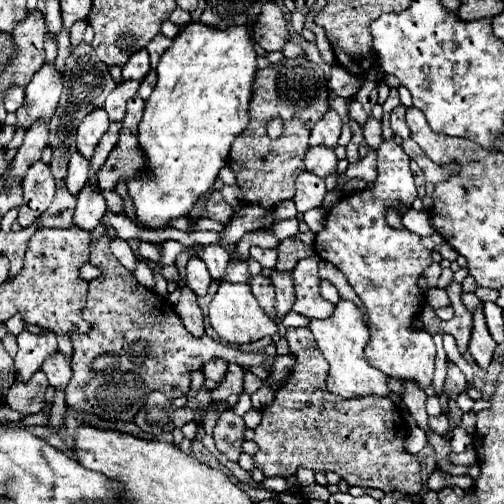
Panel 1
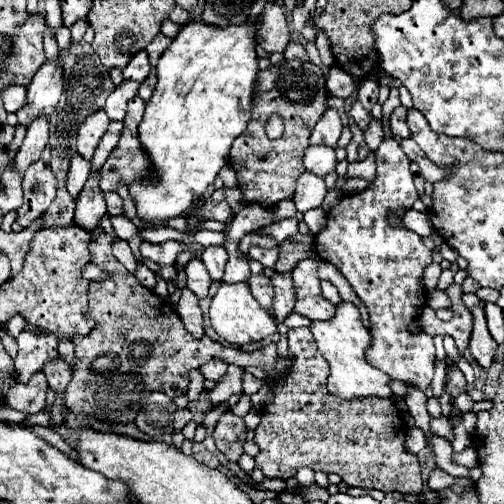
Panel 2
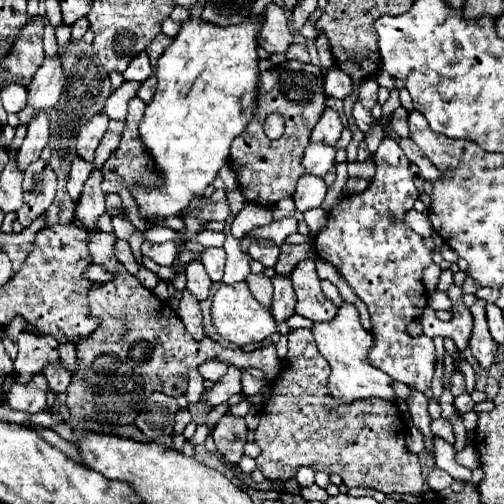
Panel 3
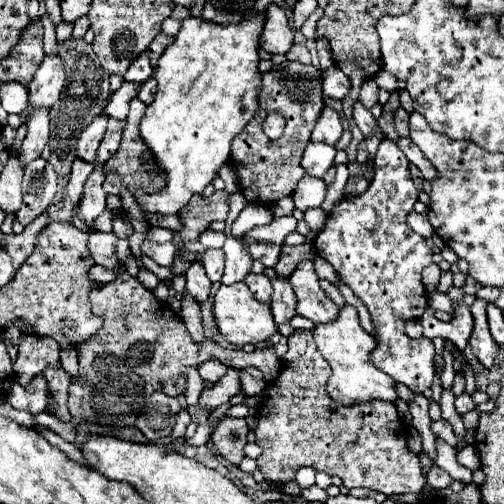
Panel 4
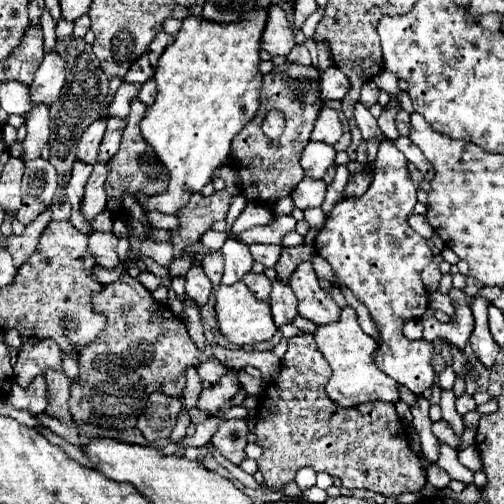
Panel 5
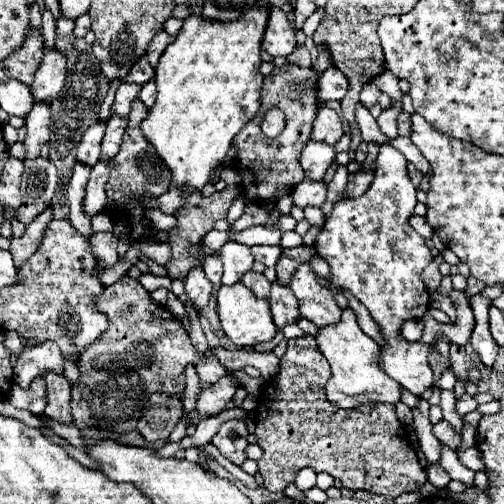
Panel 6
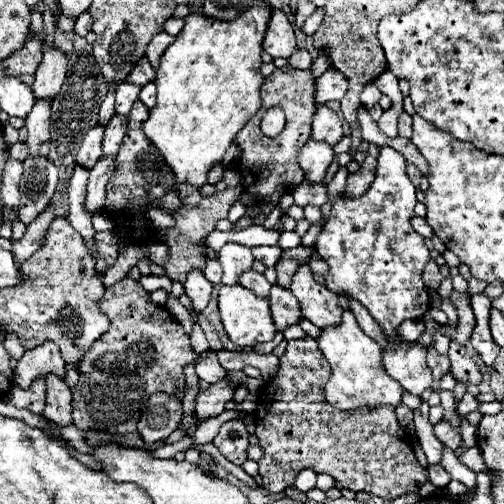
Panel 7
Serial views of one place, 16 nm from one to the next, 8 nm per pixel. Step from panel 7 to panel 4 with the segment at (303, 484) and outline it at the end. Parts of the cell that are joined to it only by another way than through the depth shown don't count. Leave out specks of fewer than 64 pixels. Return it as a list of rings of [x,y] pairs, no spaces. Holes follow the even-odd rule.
[[[300,468],[296,474],[296,482],[300,488],[310,488],[314,484],[314,470],[312,468]]]

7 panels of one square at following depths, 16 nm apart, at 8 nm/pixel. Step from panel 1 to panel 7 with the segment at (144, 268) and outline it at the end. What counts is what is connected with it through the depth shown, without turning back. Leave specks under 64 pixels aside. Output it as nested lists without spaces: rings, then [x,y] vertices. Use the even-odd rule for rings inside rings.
[[[148,274],[148,276],[142,276],[140,282],[144,284],[146,292],[154,292],[158,288],[164,288],[166,292],[172,290],[172,280],[166,278],[166,276],[154,276],[154,274]]]

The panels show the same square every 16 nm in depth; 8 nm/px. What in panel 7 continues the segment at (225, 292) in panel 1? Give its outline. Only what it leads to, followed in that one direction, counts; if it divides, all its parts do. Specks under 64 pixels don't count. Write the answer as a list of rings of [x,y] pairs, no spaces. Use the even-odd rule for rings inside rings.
[[[232,284],[232,286],[220,288],[218,310],[220,310],[220,320],[222,320],[222,326],[224,326],[224,332],[228,334],[228,338],[234,344],[238,344],[242,348],[256,346],[260,342],[268,342],[276,334],[276,326],[274,326],[274,320],[272,320],[272,314],[270,314],[268,298],[258,298],[256,294],[252,294],[242,284]]]

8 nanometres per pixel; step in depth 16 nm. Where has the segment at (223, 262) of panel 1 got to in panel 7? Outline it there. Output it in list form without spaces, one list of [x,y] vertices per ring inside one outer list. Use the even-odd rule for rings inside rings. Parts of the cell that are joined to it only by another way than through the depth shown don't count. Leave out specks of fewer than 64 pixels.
[[[206,256],[204,274],[206,274],[206,278],[208,278],[214,286],[220,284],[220,278],[222,278],[222,264],[220,264],[220,258],[218,258],[218,256],[214,256],[214,258]]]

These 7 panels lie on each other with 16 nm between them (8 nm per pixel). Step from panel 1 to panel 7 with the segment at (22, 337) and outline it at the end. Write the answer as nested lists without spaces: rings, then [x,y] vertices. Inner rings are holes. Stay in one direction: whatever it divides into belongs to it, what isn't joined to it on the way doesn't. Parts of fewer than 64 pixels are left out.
[[[40,344],[40,348],[24,350],[22,358],[14,368],[14,382],[20,388],[28,388],[34,378],[44,378],[46,374],[64,376],[64,360],[56,344]]]

